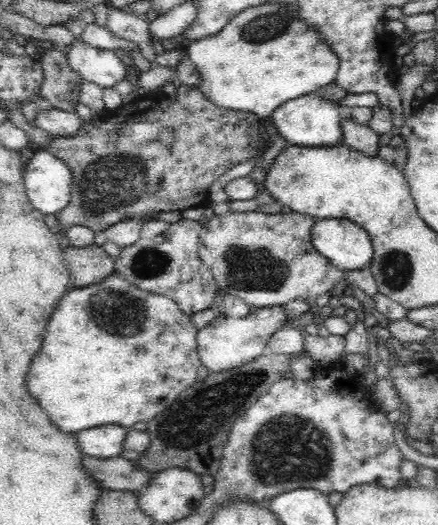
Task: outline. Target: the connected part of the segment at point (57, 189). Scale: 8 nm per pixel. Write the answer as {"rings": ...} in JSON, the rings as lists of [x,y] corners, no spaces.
{"rings":[[[39,149],[24,166],[24,186],[34,210],[57,215],[71,201],[73,176],[69,166],[52,153]]]}

